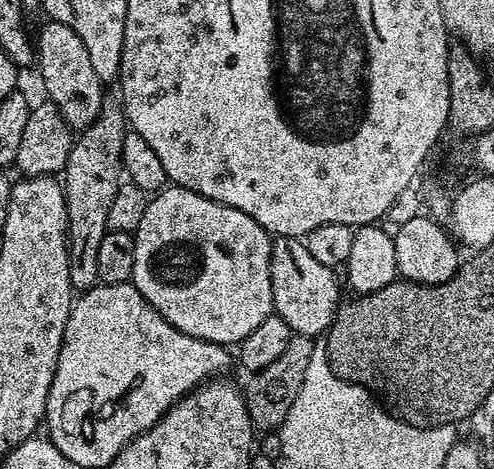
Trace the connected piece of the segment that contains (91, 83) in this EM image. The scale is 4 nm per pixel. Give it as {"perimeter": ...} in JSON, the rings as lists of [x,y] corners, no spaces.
{"perimeter":[[[48,20],[40,28],[40,37],[35,37],[34,60],[37,65],[40,63],[40,80],[48,91],[47,99],[60,111],[69,128],[83,130],[90,127],[106,103],[105,85],[98,74],[94,74],[94,66],[90,66],[90,54],[86,54],[82,38],[78,38],[70,26]]]}

